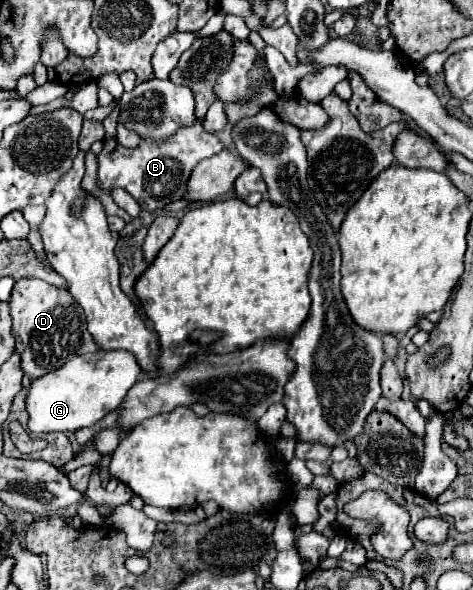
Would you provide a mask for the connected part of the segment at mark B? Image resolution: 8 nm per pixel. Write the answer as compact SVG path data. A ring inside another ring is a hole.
M118 108L104 120L106 140L104 140L104 150L98 154L98 184L106 190L116 186L128 190L132 198L142 206L142 210L148 212L162 210L168 202L180 200L182 194L186 192L186 182L192 168L200 160L210 158L222 152L224 148L214 134L208 134L202 128L202 122L196 122L190 128L180 128L174 134L174 138L168 142L148 144L142 140L136 150L128 150L116 142L116 118L118 118Z

